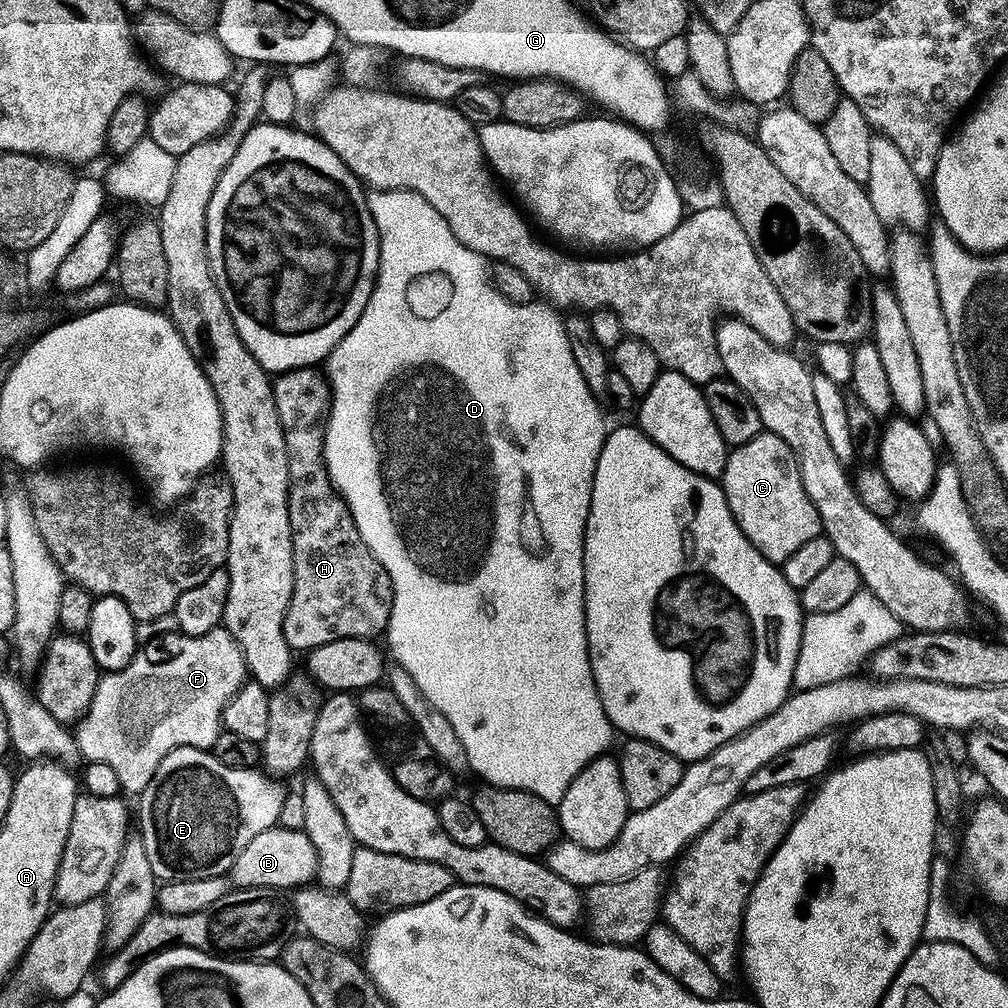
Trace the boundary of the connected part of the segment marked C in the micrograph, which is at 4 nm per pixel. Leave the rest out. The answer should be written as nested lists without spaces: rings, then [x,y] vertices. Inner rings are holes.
[[[762,430],[750,442],[735,445],[729,451],[722,487],[742,534],[777,566],[804,542],[821,535],[820,515],[806,494],[806,486],[802,486],[796,456],[782,438],[770,431]]]

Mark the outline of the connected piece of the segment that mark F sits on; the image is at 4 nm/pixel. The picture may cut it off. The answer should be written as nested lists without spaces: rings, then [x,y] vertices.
[[[223,626],[201,636],[183,636],[179,630],[155,636],[137,647],[135,658],[122,670],[101,675],[88,713],[74,728],[80,755],[85,761],[105,763],[114,770],[125,793],[140,792],[156,780],[158,766],[170,750],[182,746],[211,749],[222,728],[218,717],[249,676],[248,664],[238,642]]]

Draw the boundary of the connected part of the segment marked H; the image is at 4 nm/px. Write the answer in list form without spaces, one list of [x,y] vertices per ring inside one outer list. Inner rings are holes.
[[[315,367],[295,368],[281,372],[272,380],[272,393],[278,410],[280,425],[288,451],[288,513],[292,527],[292,557],[294,558],[294,586],[290,606],[284,619],[286,642],[296,654],[307,654],[313,648],[338,642],[342,638],[376,638],[383,633],[392,613],[392,583],[390,574],[374,558],[362,542],[347,501],[336,491],[324,465],[324,430],[328,411],[332,408],[332,389],[327,375]]]

